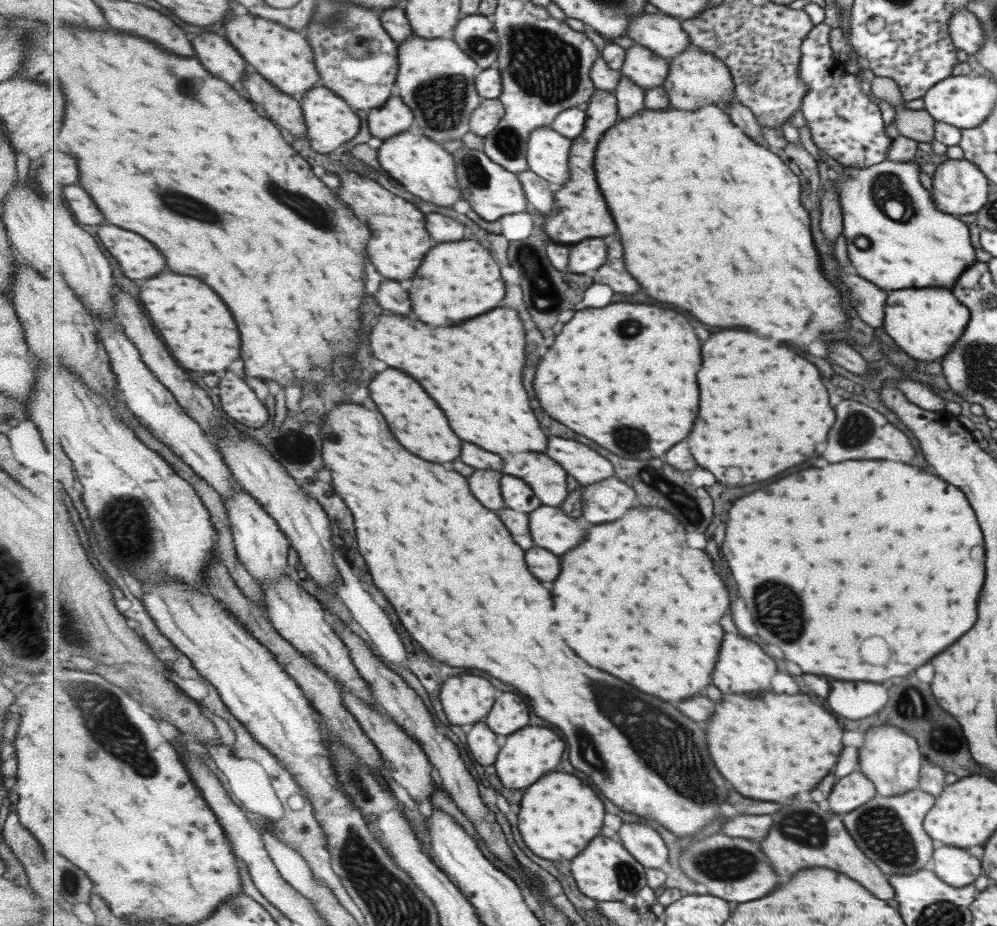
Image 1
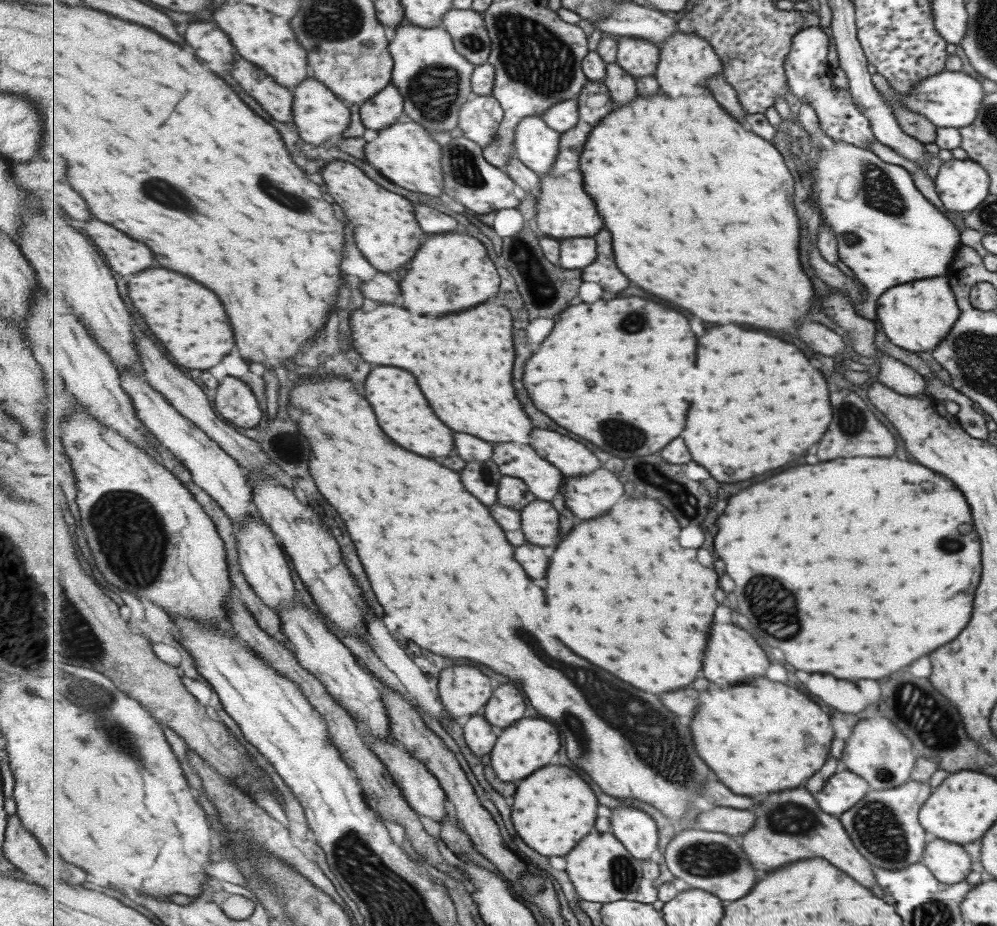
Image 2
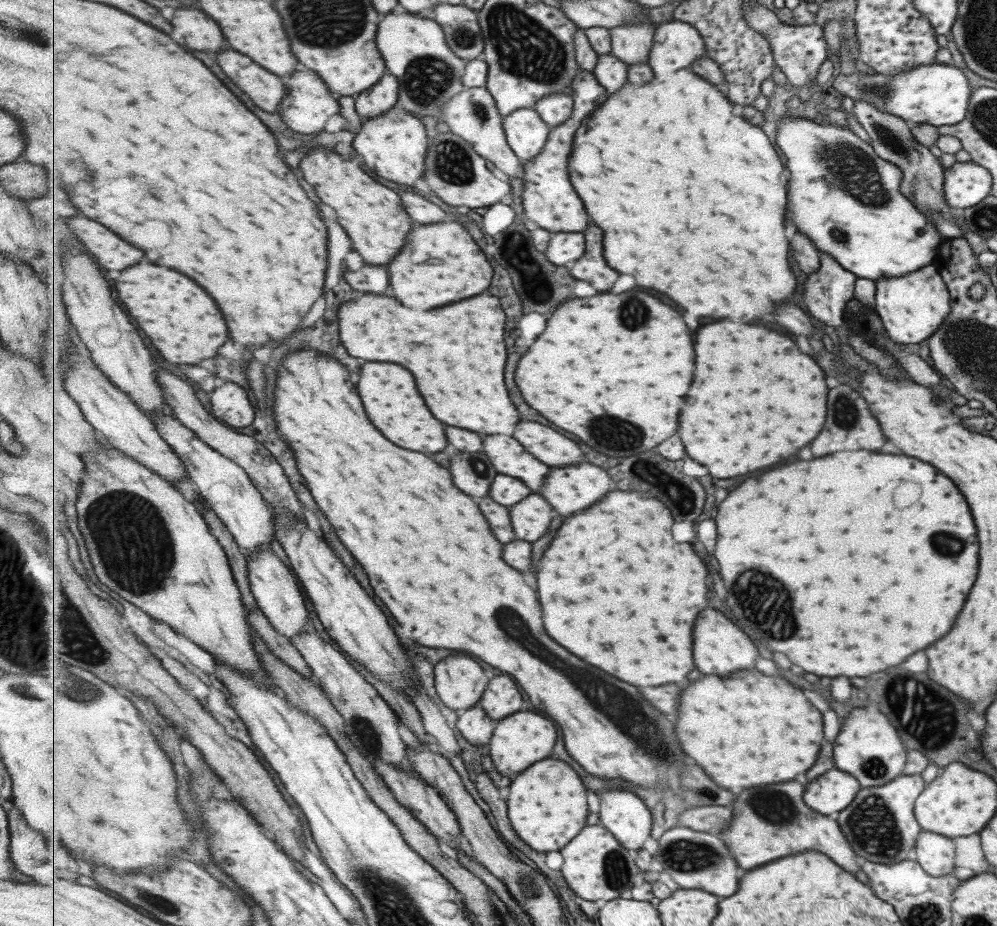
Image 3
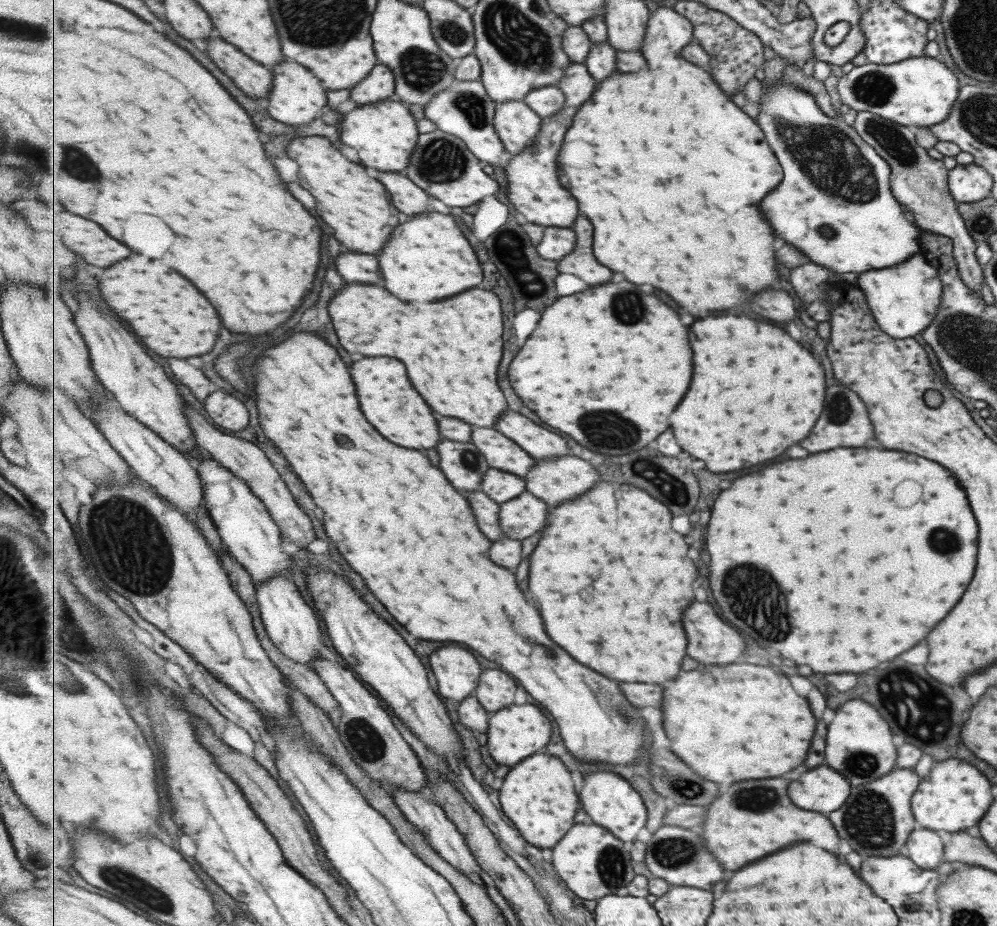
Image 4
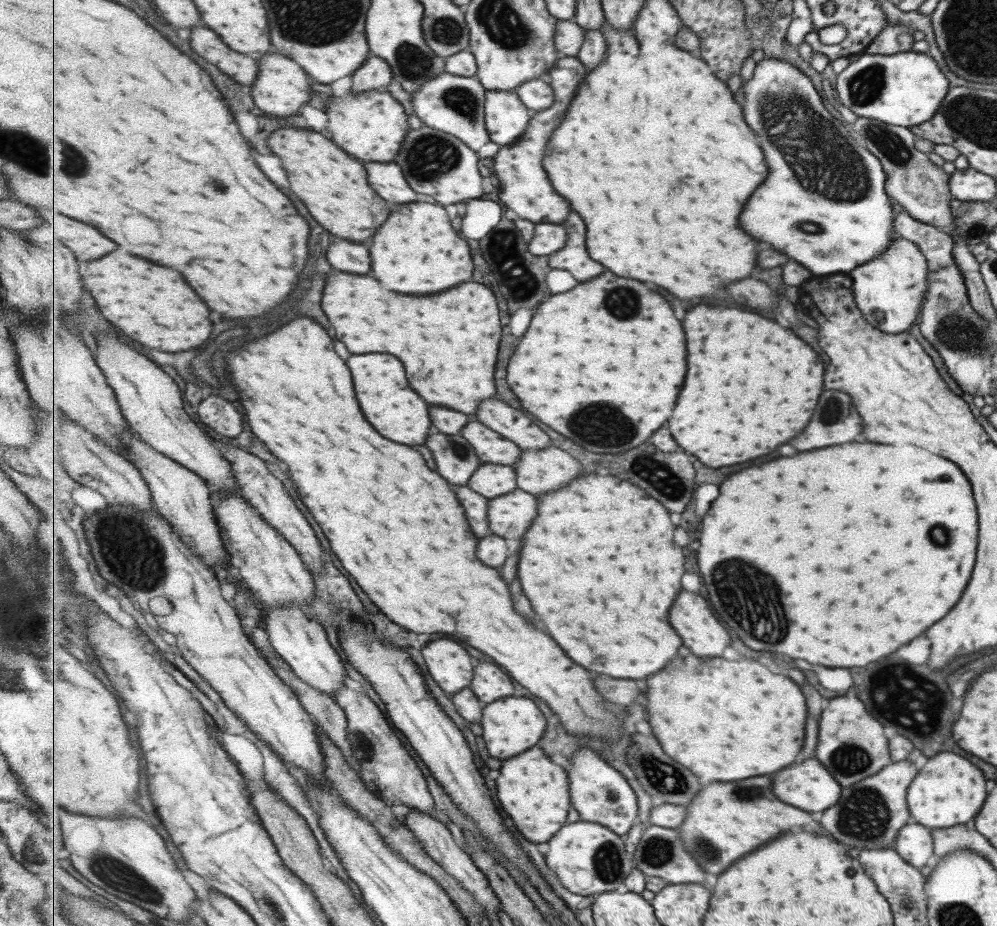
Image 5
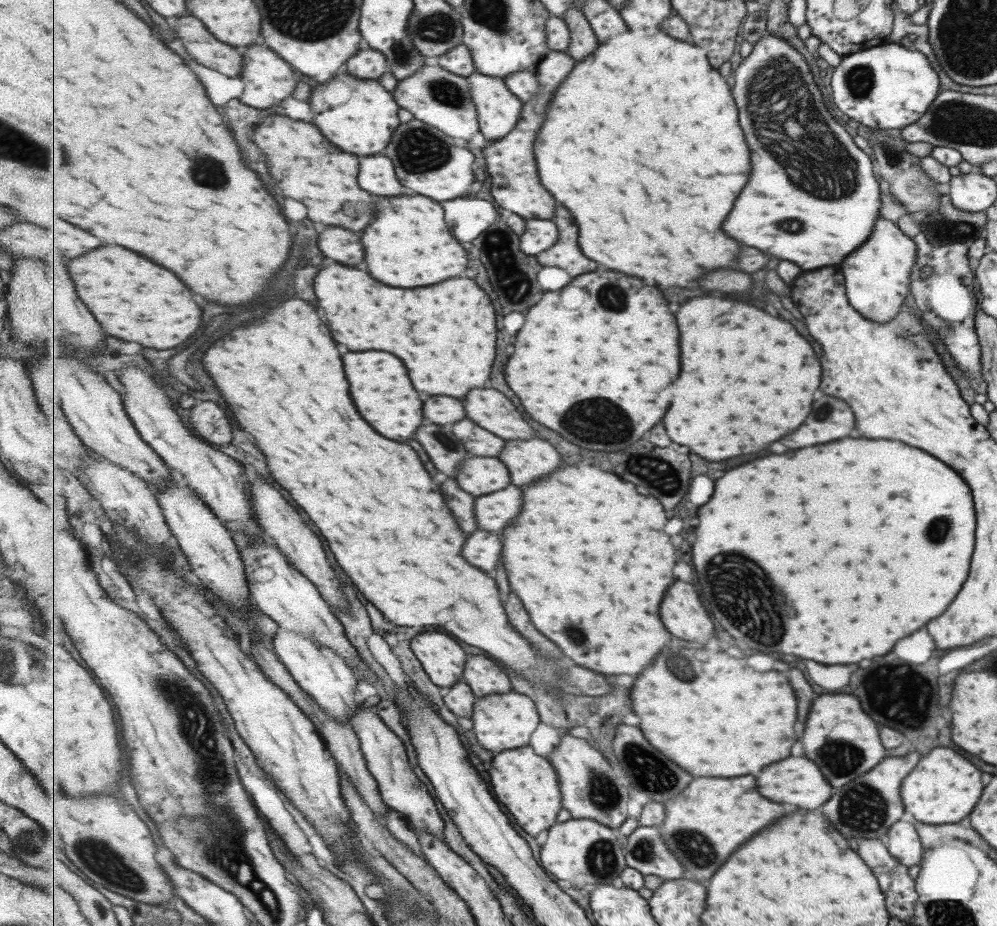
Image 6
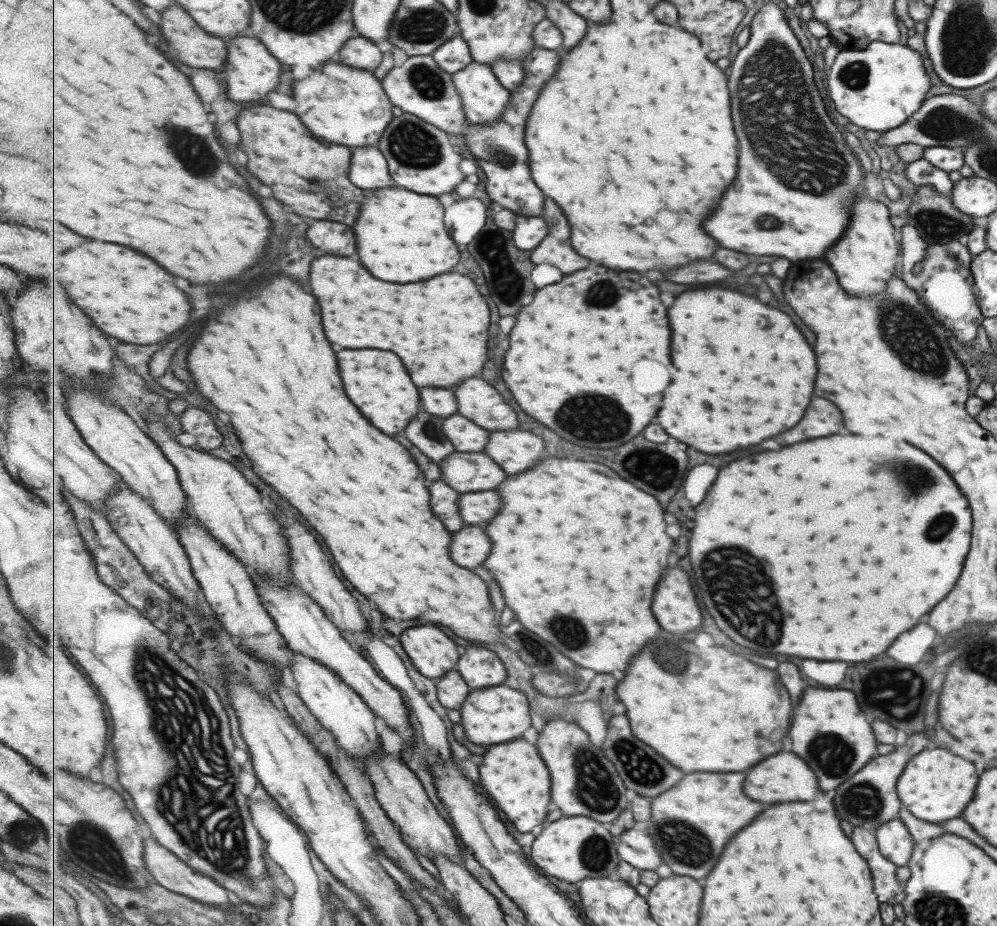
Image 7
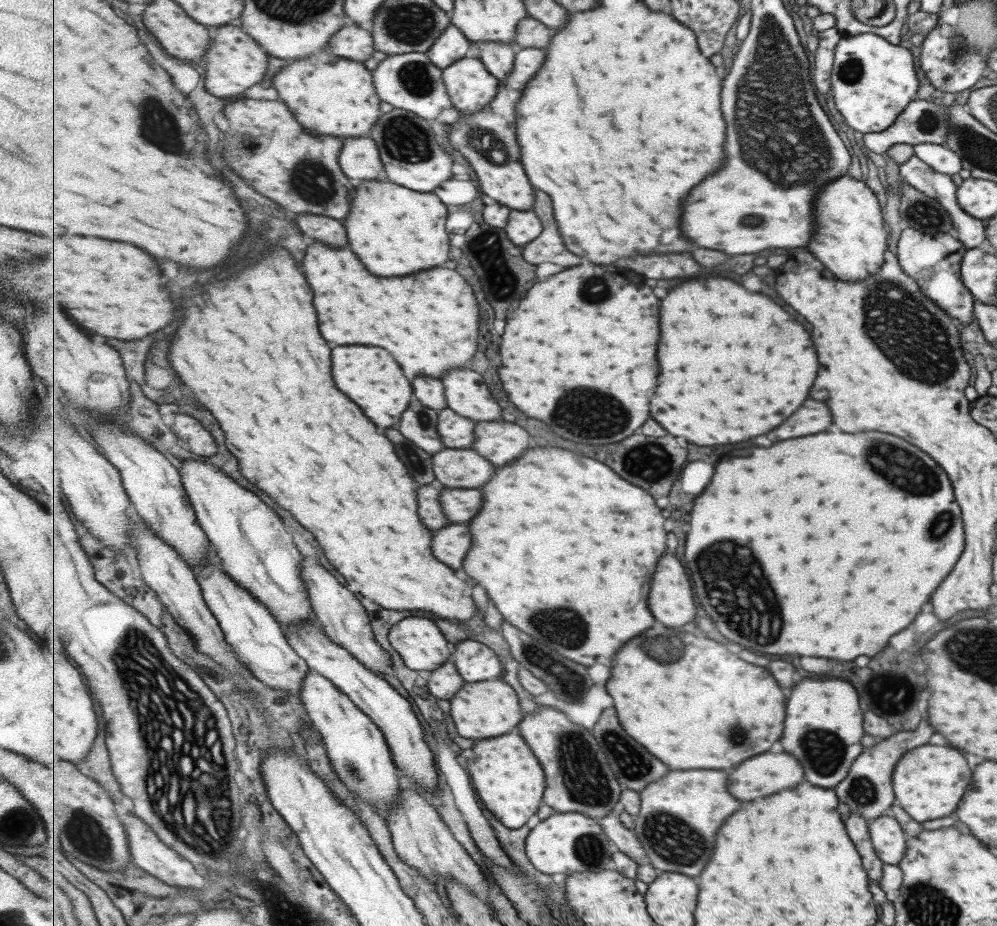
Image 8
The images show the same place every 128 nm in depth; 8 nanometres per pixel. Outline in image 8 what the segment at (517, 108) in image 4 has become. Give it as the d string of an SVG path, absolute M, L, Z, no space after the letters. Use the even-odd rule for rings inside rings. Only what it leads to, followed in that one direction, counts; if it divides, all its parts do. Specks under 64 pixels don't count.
M475 55L461 58L443 69L443 81L455 108L467 114L481 112L499 92L499 79Z

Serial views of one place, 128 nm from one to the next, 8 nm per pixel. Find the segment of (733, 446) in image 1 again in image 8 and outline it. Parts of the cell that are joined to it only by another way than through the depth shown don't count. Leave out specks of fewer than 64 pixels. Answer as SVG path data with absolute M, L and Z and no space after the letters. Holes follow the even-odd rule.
M697 278L689 280L683 286L671 290L671 294L663 300L663 342L659 346L659 362L663 366L659 390L651 402L651 412L653 418L663 424L665 430L669 430L673 436L683 436L693 444L699 446L723 446L723 444L737 444L737 442L747 442L757 436L769 434L771 430L779 428L789 416L793 416L809 398L807 394L811 392L813 378L817 374L817 358L815 350L811 344L811 334L799 324L787 310L783 310L779 304L775 304L769 296L763 294L751 294L747 288L733 280L725 278Z

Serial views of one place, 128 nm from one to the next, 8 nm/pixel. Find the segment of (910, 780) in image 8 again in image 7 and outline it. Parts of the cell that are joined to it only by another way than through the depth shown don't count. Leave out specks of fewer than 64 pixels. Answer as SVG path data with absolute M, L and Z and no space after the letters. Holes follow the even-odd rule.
M923 750L907 762L903 772L899 774L895 790L903 805L915 818L925 822L937 823L959 816L967 802L973 798L977 786L977 774L971 762L943 750Z

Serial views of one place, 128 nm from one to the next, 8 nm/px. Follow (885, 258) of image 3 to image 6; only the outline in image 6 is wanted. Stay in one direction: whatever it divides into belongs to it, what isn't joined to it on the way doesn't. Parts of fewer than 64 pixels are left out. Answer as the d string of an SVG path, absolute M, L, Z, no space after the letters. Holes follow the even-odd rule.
M767 31L754 44L751 54L737 66L733 82L732 90L741 112L747 142L753 150L755 170L747 190L743 190L739 202L735 204L731 218L727 218L727 234L747 246L791 260L804 270L839 265L869 240L875 218L880 214L879 183L873 176L874 168L871 168L869 156L861 152L853 144L851 136L829 116L819 90L811 80L807 60L785 38Z

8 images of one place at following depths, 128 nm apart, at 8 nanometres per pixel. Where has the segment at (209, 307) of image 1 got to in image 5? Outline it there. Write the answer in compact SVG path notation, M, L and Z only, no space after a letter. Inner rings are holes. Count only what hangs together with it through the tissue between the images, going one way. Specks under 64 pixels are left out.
M123 248L107 258L89 262L89 270L87 288L105 318L141 344L163 352L183 352L197 350L211 338L211 310L185 282L183 274L137 258Z

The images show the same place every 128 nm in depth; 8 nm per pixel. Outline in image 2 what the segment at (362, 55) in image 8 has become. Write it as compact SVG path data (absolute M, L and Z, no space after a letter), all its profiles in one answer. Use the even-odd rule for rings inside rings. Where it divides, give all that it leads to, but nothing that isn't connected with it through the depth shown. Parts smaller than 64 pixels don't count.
M392 83L376 97L363 102L360 111L366 128L385 130L404 118L405 100L399 88Z

